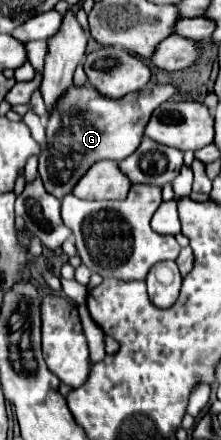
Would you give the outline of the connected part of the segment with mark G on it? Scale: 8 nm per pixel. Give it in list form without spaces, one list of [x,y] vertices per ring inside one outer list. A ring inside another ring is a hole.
[[[72,85],[60,99],[58,105],[48,113],[46,123],[46,147],[40,153],[38,173],[48,191],[54,197],[64,197],[72,193],[74,179],[78,179],[94,165],[96,161],[110,159],[122,161],[134,153],[144,139],[144,127],[150,121],[150,113],[164,101],[168,101],[178,89],[172,85],[156,85],[154,89],[136,91],[122,99],[110,99],[98,93],[90,85],[76,87]]]

